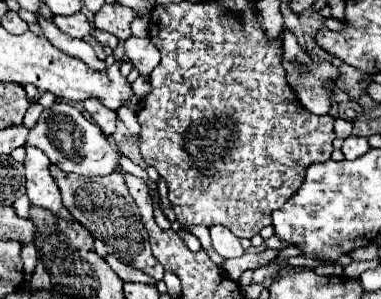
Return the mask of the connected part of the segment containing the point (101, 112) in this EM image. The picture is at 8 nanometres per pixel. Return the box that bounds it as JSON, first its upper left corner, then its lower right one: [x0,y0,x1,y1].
[83,98,117,136]

